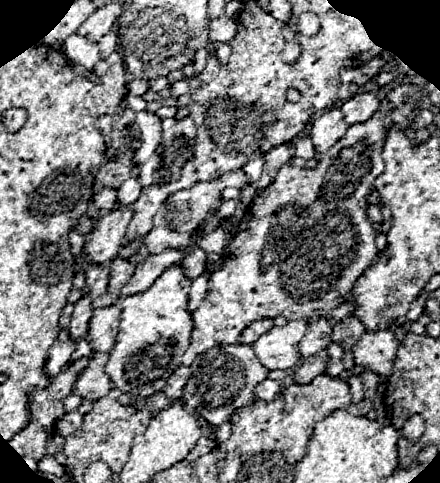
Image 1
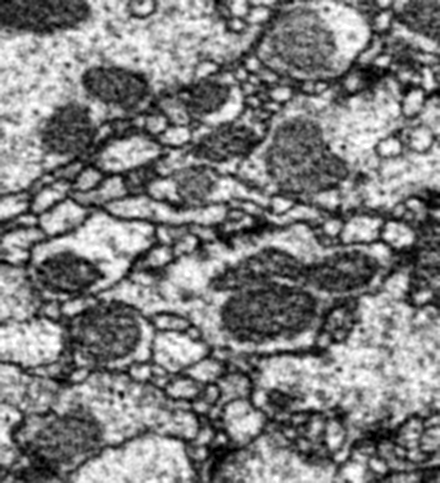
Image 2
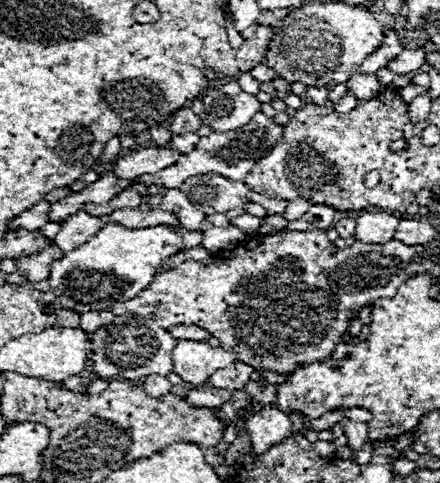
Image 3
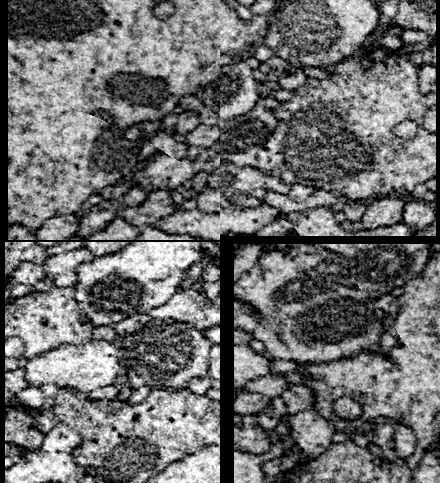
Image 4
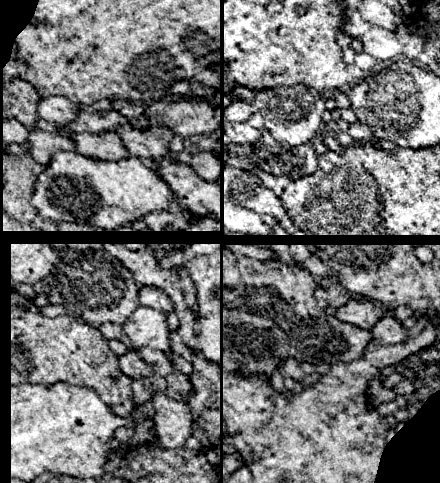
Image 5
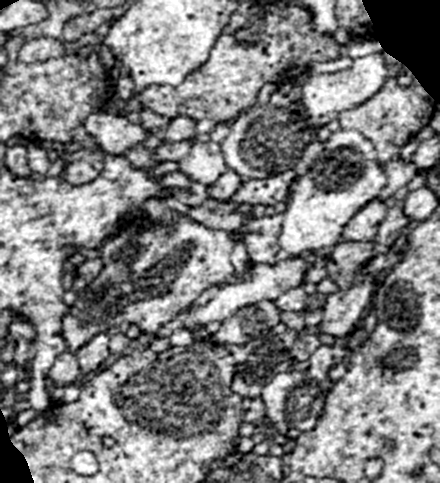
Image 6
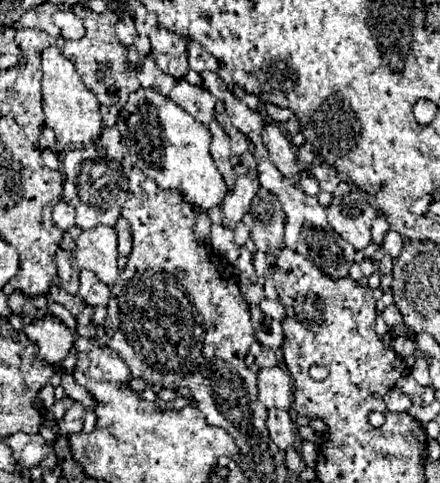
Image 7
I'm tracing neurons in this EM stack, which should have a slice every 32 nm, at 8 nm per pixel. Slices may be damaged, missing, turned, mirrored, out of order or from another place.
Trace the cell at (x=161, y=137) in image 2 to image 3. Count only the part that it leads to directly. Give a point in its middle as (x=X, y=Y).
(x=185, y=143)

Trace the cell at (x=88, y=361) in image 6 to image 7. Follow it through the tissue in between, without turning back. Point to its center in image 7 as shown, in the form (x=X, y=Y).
(x=273, y=390)

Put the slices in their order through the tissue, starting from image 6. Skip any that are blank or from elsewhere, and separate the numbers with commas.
6, 5, 4, 2, 1, 3, 7

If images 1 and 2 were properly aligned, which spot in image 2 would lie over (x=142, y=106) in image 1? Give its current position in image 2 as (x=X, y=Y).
(x=244, y=82)

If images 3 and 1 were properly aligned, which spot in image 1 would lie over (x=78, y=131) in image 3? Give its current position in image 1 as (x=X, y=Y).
(x=40, y=252)

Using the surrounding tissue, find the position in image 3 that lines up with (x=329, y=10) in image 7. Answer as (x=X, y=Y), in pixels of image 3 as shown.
(x=23, y=78)

